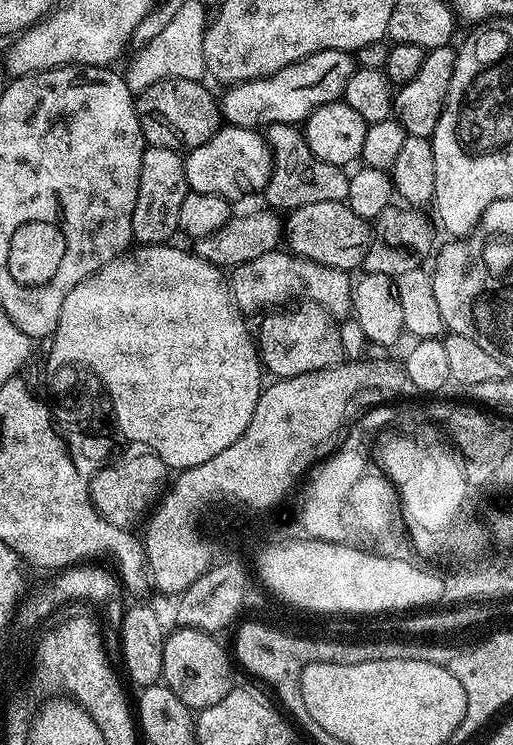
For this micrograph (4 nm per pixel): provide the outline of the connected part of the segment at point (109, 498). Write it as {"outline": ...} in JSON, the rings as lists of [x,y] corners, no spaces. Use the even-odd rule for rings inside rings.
{"outline":[[[127,443],[124,452],[96,472],[89,492],[92,504],[104,520],[116,528],[130,530],[149,515],[165,491],[168,469],[165,463],[144,443]]]}

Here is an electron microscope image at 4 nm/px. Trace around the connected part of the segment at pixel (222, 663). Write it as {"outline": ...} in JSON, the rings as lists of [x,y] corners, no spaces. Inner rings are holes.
{"outline":[[[177,627],[176,632],[169,631],[164,638],[162,650],[163,683],[168,685],[187,708],[199,710],[214,706],[214,702],[222,702],[226,694],[234,686],[232,680],[233,661],[230,652],[219,644],[217,637],[211,632],[203,632],[197,628]]]}

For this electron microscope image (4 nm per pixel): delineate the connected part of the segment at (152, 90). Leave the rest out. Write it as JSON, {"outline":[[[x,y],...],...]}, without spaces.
{"outline":[[[170,78],[162,82],[154,82],[154,86],[150,86],[135,97],[140,129],[145,141],[151,147],[187,154],[202,146],[202,142],[210,142],[210,138],[222,126],[222,113],[217,97],[212,97],[212,92],[206,85],[207,83],[190,78]]]}

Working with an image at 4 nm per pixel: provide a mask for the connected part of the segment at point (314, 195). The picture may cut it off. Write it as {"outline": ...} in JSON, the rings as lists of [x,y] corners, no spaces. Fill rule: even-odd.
{"outline":[[[270,124],[266,128],[268,147],[272,149],[272,173],[262,199],[273,210],[301,208],[310,202],[344,202],[348,199],[349,173],[341,165],[314,158],[303,131],[294,124]]]}

